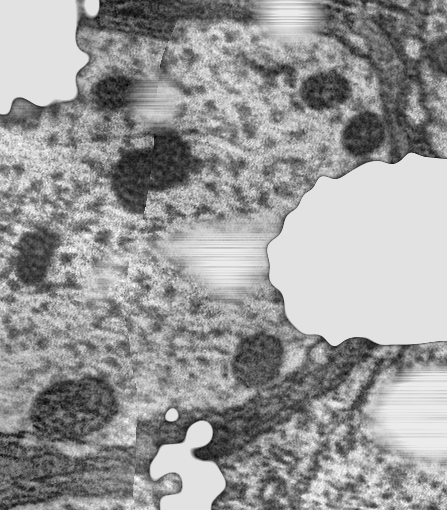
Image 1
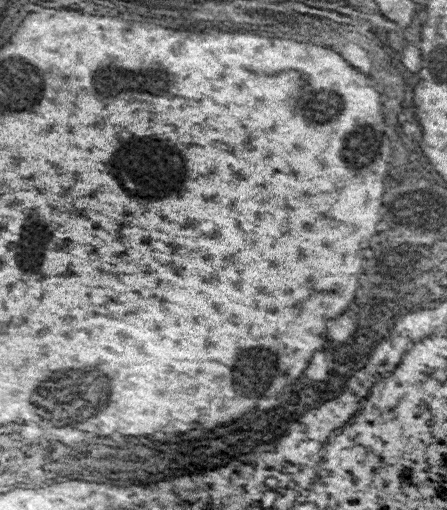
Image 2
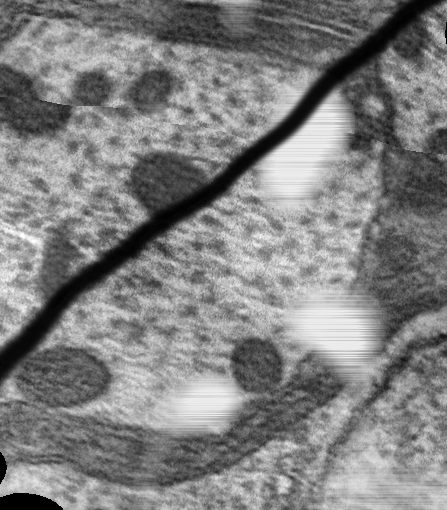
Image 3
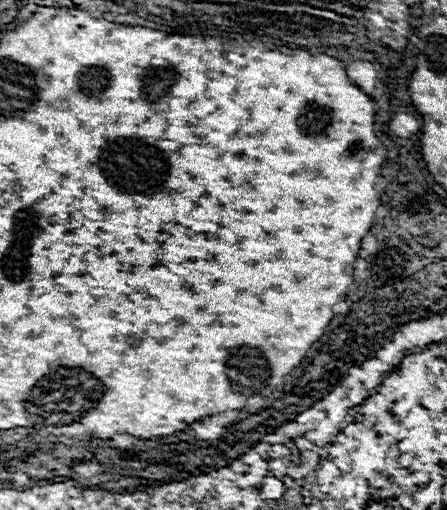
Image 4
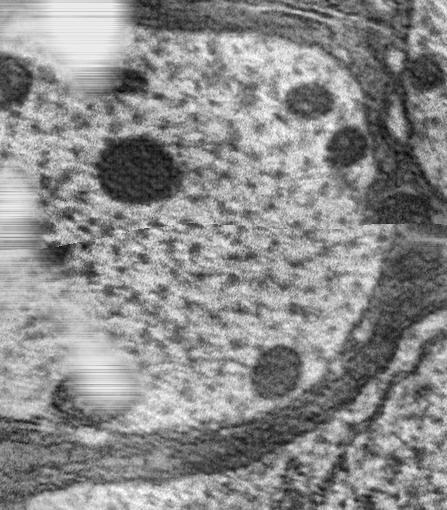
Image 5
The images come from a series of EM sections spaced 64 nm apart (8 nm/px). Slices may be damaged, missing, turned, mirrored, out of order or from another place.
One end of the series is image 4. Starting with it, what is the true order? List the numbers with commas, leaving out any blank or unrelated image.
4, 3, 2, 1, 5

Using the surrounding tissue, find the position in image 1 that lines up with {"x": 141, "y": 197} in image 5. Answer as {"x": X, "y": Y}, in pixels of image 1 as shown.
{"x": 159, "y": 185}

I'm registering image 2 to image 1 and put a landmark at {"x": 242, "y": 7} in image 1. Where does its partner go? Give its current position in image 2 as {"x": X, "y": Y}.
{"x": 241, "y": 19}

